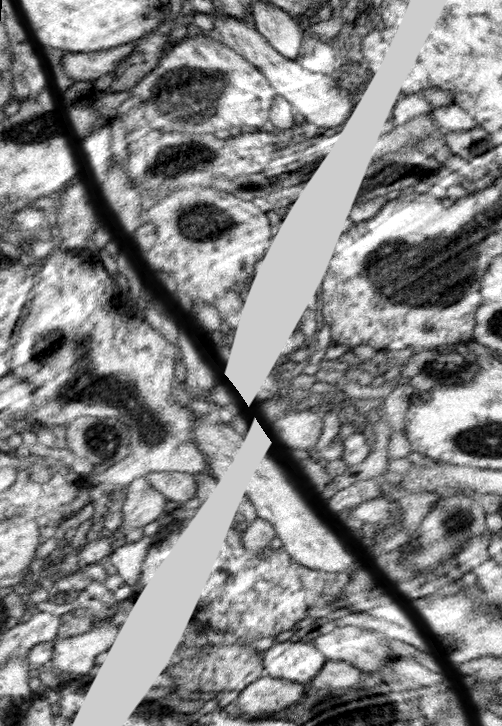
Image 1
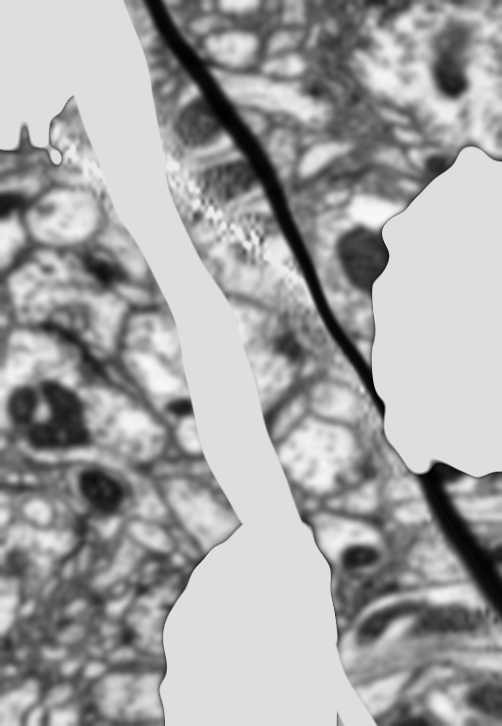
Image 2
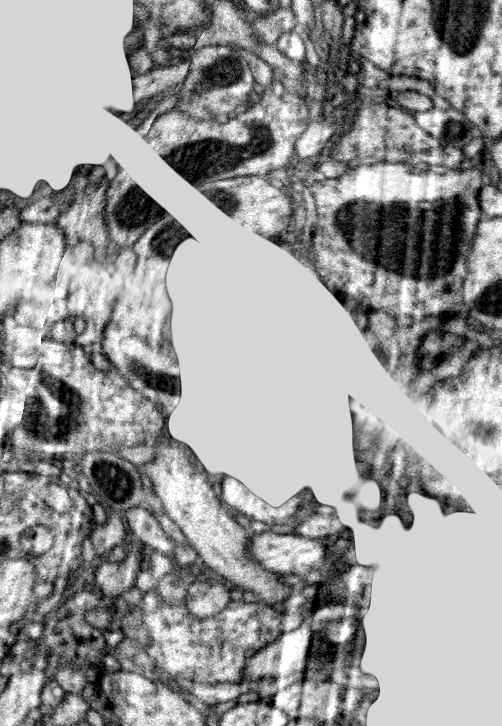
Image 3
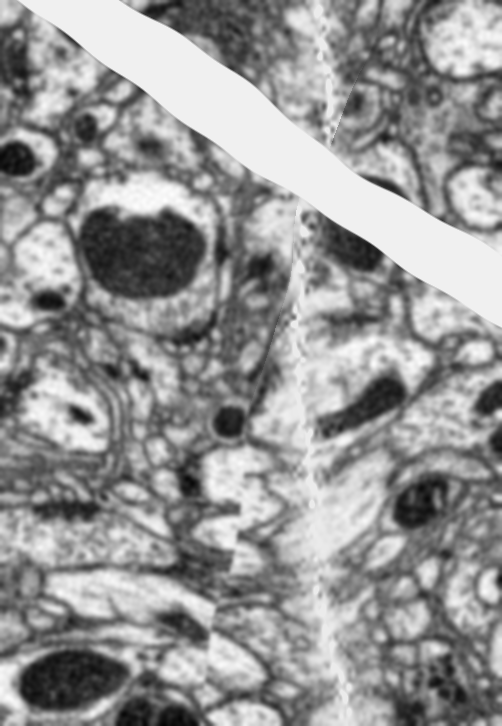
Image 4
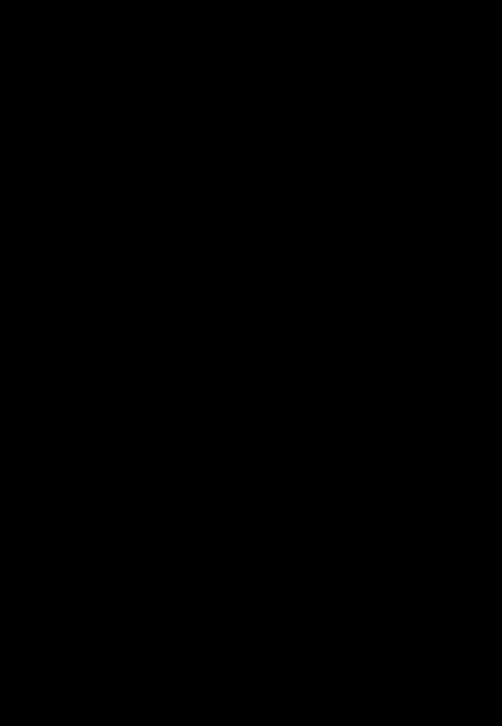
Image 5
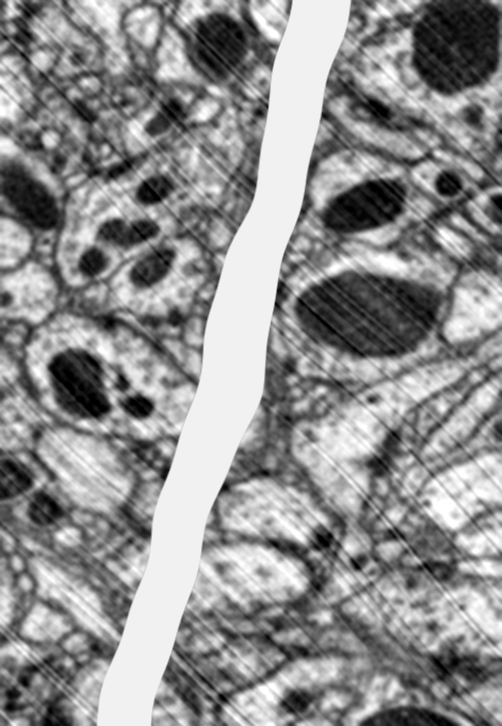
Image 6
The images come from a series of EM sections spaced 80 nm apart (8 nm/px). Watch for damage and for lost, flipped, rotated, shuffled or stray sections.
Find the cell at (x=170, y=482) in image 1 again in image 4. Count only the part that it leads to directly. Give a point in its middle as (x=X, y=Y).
(x=387, y=549)

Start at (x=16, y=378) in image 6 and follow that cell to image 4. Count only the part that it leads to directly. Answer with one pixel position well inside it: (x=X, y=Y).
(x=478, y=350)

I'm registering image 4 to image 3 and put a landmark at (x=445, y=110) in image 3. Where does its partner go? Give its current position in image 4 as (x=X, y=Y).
(x=93, y=105)

